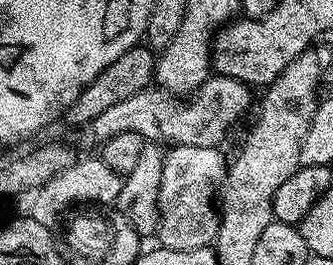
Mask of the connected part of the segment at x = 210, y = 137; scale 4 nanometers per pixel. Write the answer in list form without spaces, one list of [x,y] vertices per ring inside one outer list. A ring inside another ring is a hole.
[[[216,73],[208,76],[193,96],[172,96],[165,90],[148,88],[129,96],[129,100],[121,100],[121,104],[113,104],[113,108],[105,108],[105,112],[101,112],[101,116],[97,116],[93,121],[88,122],[81,130],[83,142],[87,146],[98,148],[103,145],[105,140],[109,140],[113,136],[121,136],[121,132],[137,132],[151,144],[166,144],[168,147],[222,147],[223,141],[227,138],[227,133],[246,116],[247,109],[251,106],[251,94],[253,94],[252,87],[247,86],[241,80],[237,80],[233,76]]]

